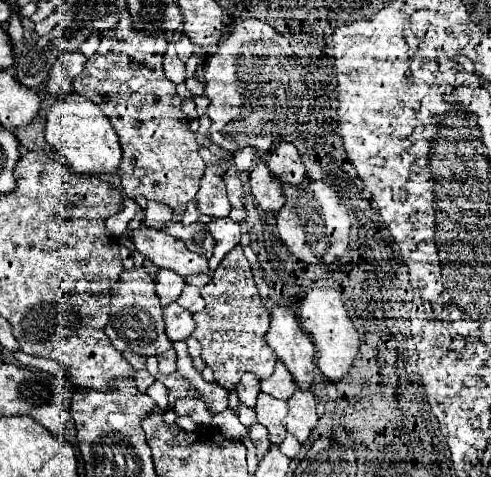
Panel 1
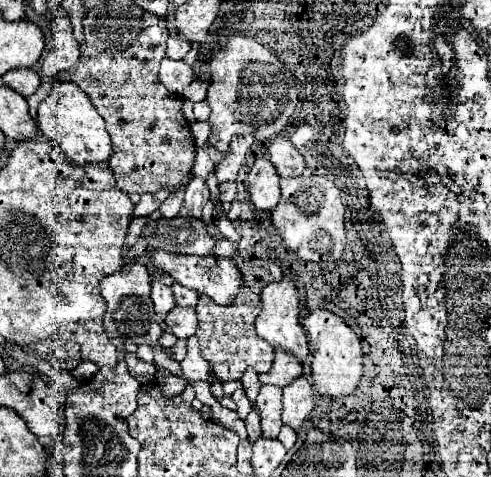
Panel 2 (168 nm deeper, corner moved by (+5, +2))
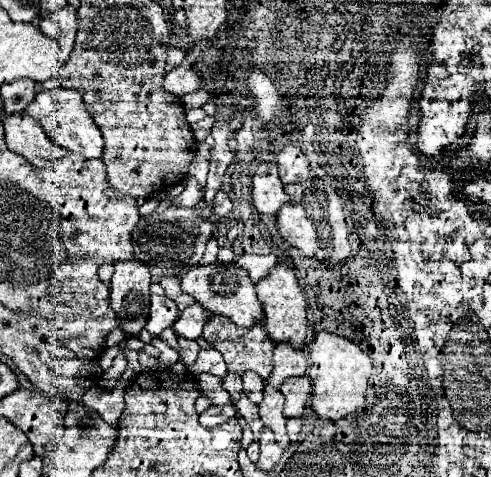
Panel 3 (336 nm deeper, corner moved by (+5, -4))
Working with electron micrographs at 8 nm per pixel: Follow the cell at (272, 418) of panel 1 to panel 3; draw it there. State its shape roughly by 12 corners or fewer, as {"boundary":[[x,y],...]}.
{"boundary":[[264,386],[260,418],[276,434],[280,446],[288,446],[284,396]]}

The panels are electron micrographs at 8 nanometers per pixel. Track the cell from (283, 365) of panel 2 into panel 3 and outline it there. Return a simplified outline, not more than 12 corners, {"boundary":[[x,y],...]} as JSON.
{"boundary":[[290,344],[274,348],[274,370],[266,384],[304,376],[306,356]]}

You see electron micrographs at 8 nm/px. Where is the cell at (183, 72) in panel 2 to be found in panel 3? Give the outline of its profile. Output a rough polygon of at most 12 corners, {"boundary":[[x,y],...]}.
{"boundary":[[180,66],[164,76],[164,88],[180,98],[198,90],[194,70]]}

